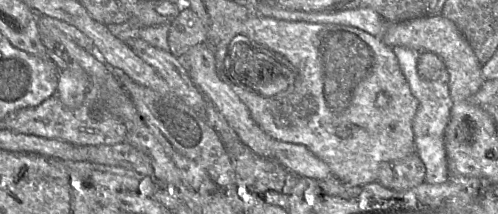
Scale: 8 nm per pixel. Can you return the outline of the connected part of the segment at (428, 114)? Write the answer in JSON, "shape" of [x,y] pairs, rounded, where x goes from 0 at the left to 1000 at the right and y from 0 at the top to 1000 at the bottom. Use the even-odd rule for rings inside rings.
{"shape":[[[783,220],[801,313],[821,393],[827,444],[839,472],[839,505],[829,551],[833,710],[853,776],[853,841],[861,860],[886,860],[900,841],[900,771],[892,682],[892,612],[904,547],[908,463],[902,435],[902,346],[896,318],[886,327],[876,374],[855,379],[837,341],[841,243],[813,220]]]}

